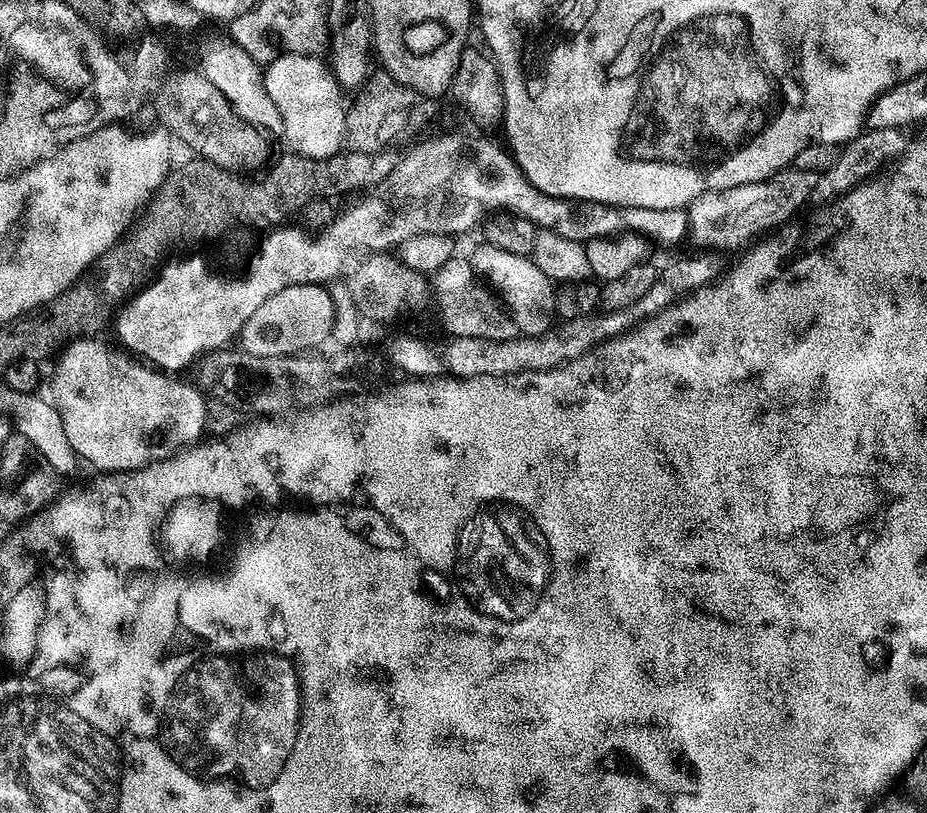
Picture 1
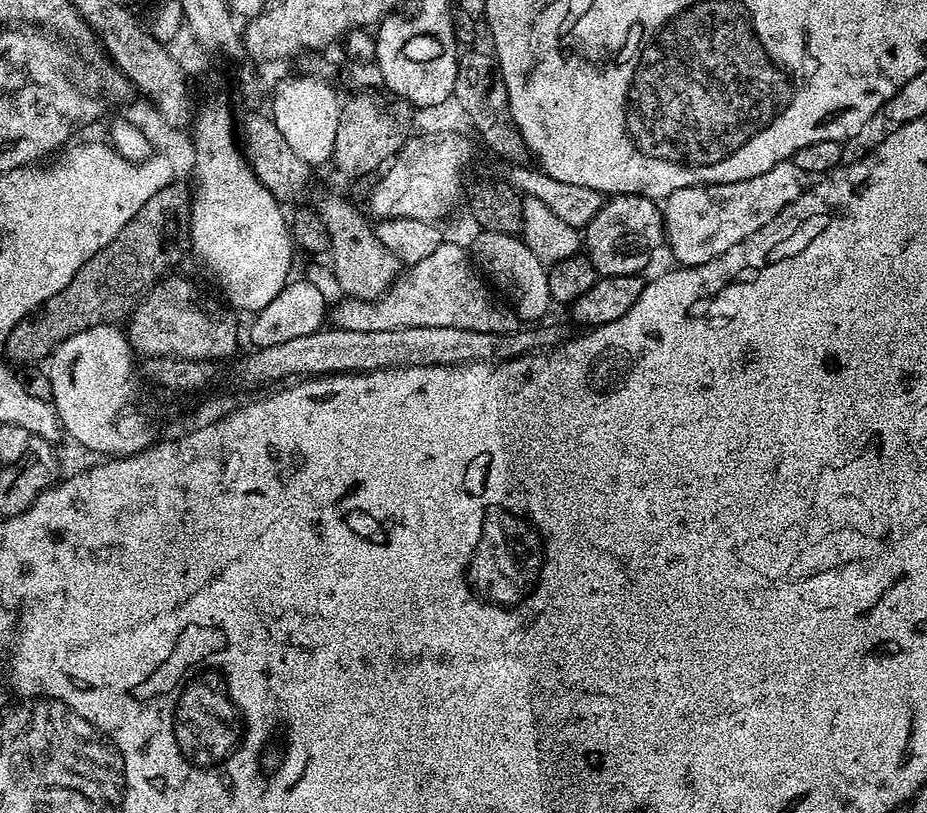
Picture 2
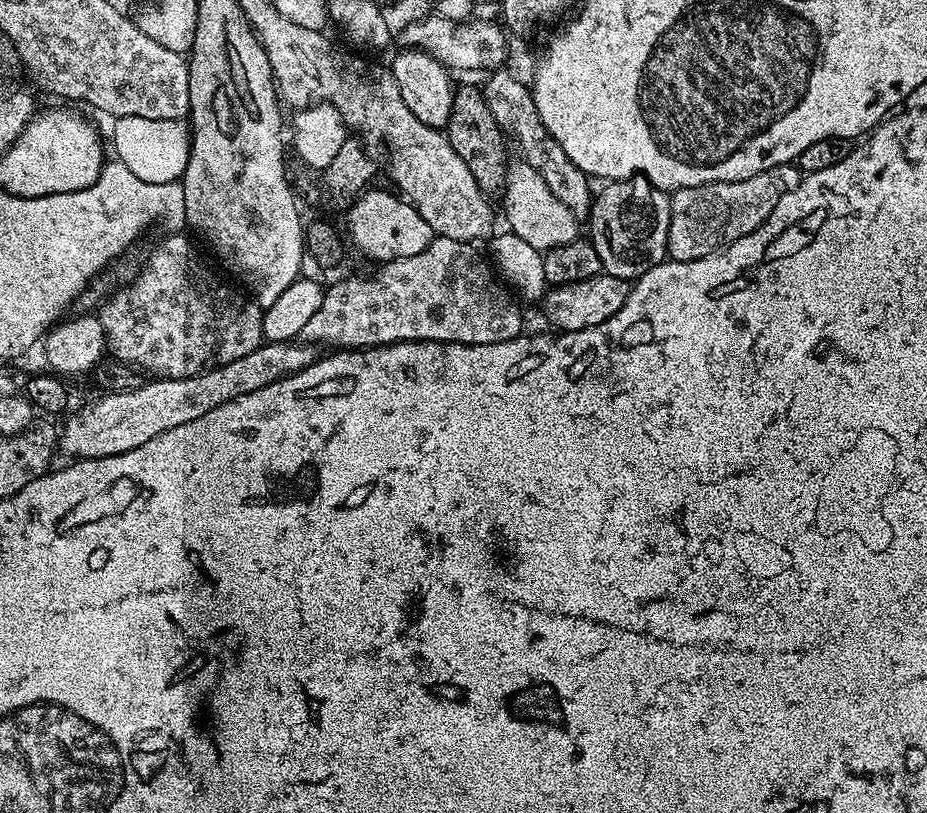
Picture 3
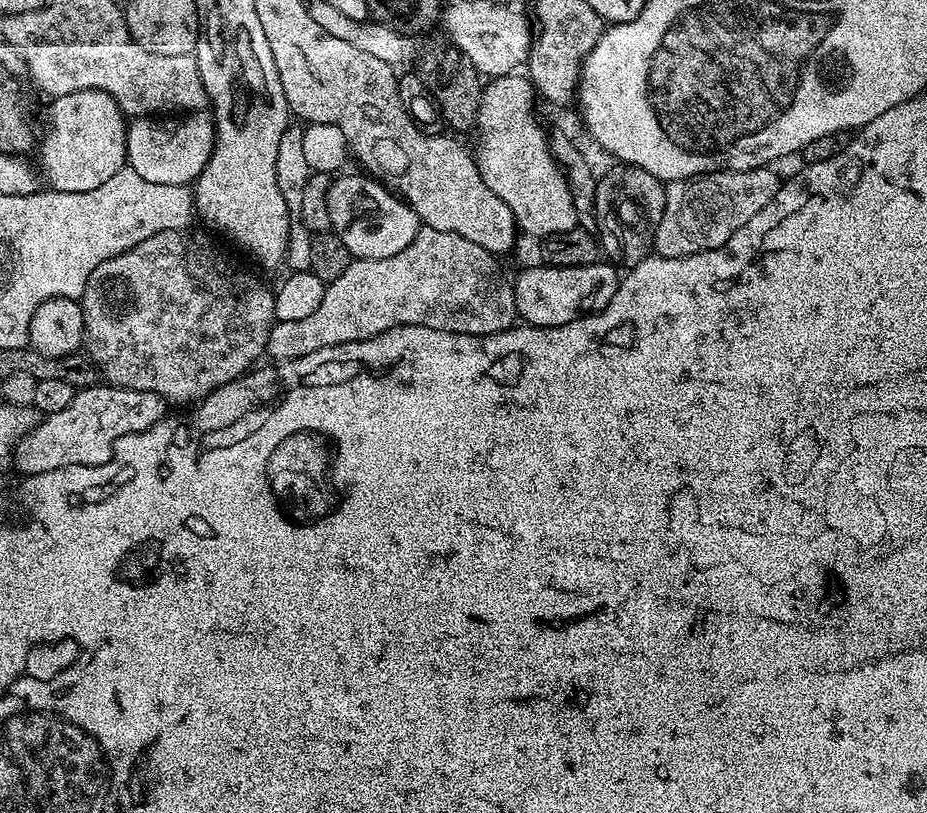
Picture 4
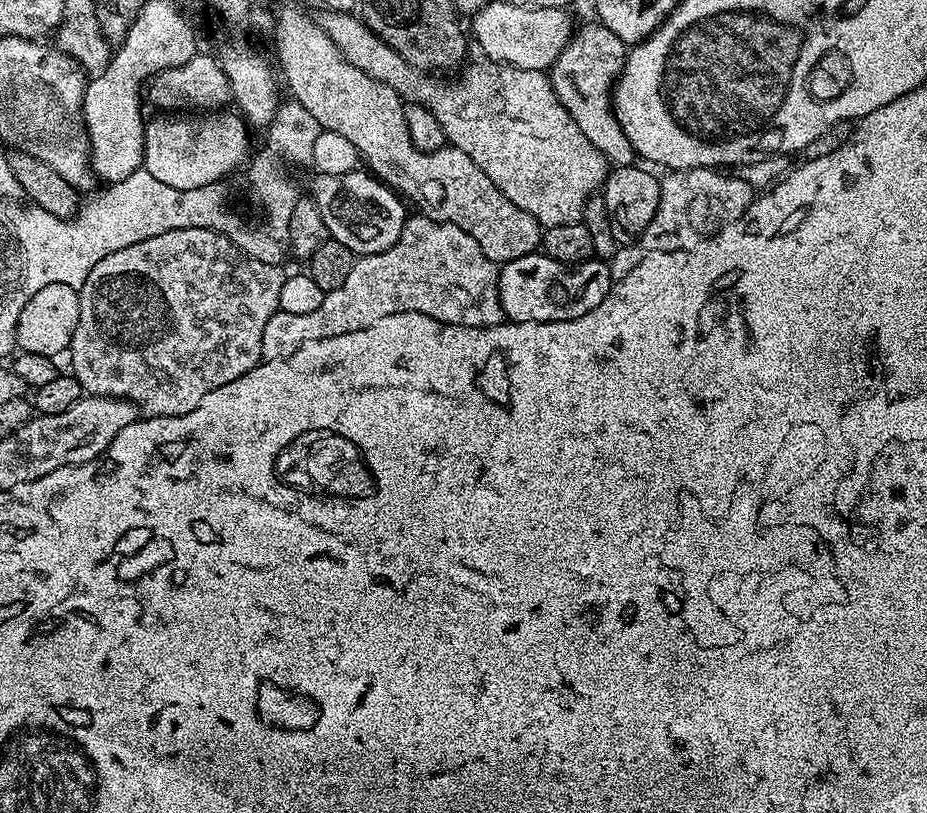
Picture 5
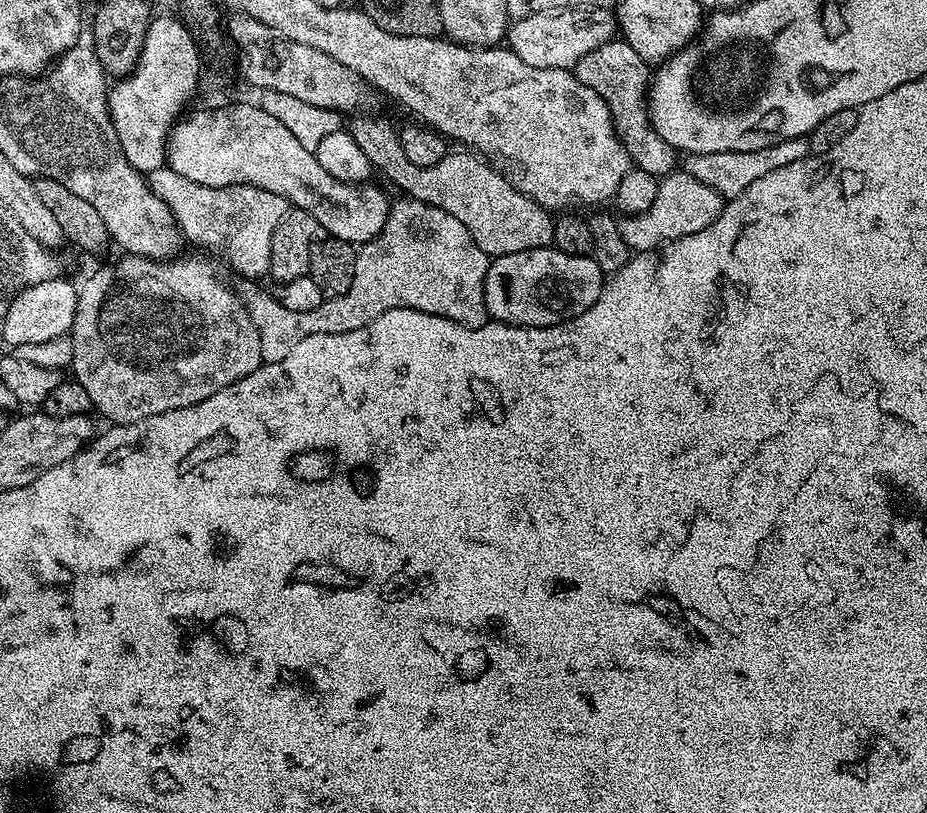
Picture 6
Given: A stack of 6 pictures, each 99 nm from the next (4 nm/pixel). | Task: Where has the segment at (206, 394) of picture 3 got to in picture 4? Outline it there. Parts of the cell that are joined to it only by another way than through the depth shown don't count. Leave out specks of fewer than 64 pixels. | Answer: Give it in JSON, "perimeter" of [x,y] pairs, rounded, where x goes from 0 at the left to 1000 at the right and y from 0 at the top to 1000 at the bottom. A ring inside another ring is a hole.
{"perimeter":[[[107,470],[100,472],[99,476],[87,477],[83,481],[80,494],[76,499],[71,499],[71,504],[63,504],[63,509],[47,512],[43,522],[37,529],[32,529],[32,534],[28,534],[24,539],[24,544],[17,546],[17,554],[13,558],[16,579],[22,579],[20,584],[29,588],[71,573],[106,573],[119,568],[125,546],[132,539],[162,529],[162,524],[178,515],[177,501],[179,501],[177,488],[157,480],[127,477],[115,470]]]}

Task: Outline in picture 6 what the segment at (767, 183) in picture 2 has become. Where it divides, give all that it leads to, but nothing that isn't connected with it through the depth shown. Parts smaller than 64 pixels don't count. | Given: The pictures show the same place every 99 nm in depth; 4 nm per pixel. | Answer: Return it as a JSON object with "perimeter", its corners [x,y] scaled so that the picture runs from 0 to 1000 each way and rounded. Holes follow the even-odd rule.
{"perimeter":[[[740,209],[721,213],[711,223],[711,229],[701,258],[687,266],[673,266],[669,271],[671,293],[675,293],[675,303],[683,311],[707,310],[724,295],[740,293],[744,288],[753,288],[753,283],[762,283],[762,278],[766,278],[766,273],[775,268],[783,250],[782,242],[762,229],[762,224],[753,224],[753,219],[749,219]]]}

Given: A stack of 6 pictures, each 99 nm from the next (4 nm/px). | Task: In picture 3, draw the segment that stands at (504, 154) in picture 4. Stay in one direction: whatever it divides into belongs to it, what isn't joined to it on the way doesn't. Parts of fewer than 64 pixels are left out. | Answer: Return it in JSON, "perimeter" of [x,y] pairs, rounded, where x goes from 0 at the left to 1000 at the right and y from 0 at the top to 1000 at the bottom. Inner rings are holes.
{"perimeter":[[[557,194],[548,203],[548,218],[542,237],[544,245],[544,266],[548,269],[547,279],[563,298],[572,298],[585,312],[598,303],[611,303],[611,298],[622,294],[624,272],[598,239],[593,239],[593,229],[585,219],[585,214],[576,204],[572,204],[563,194]]]}

